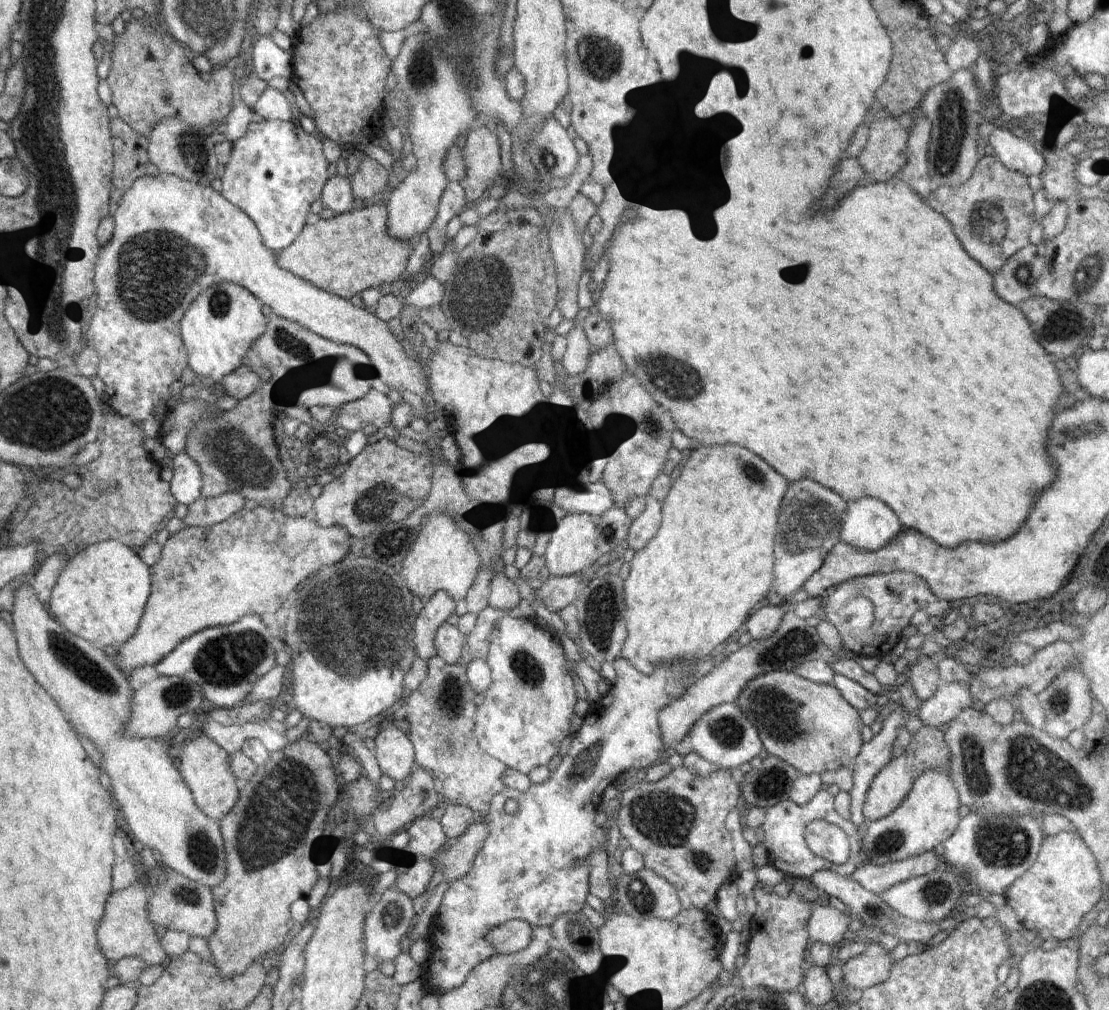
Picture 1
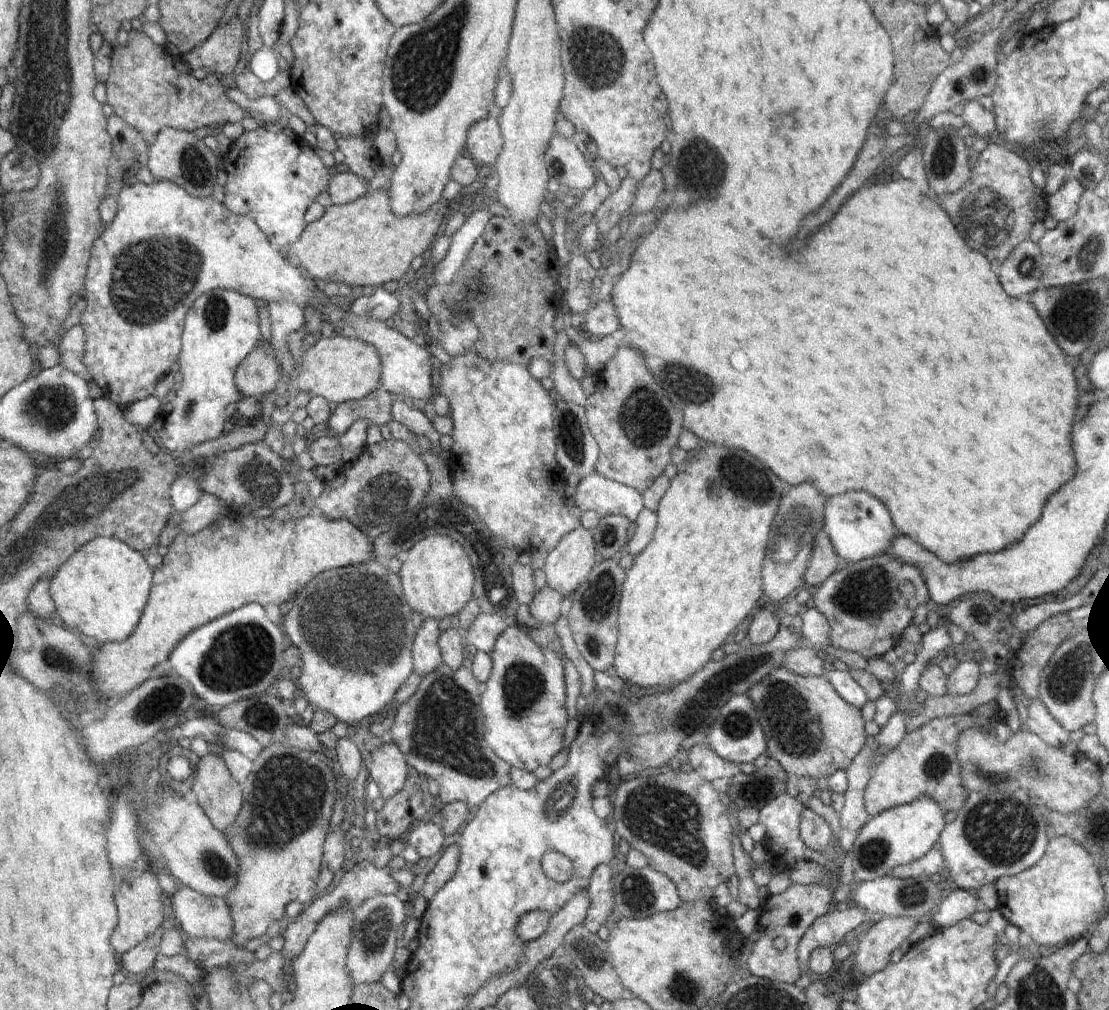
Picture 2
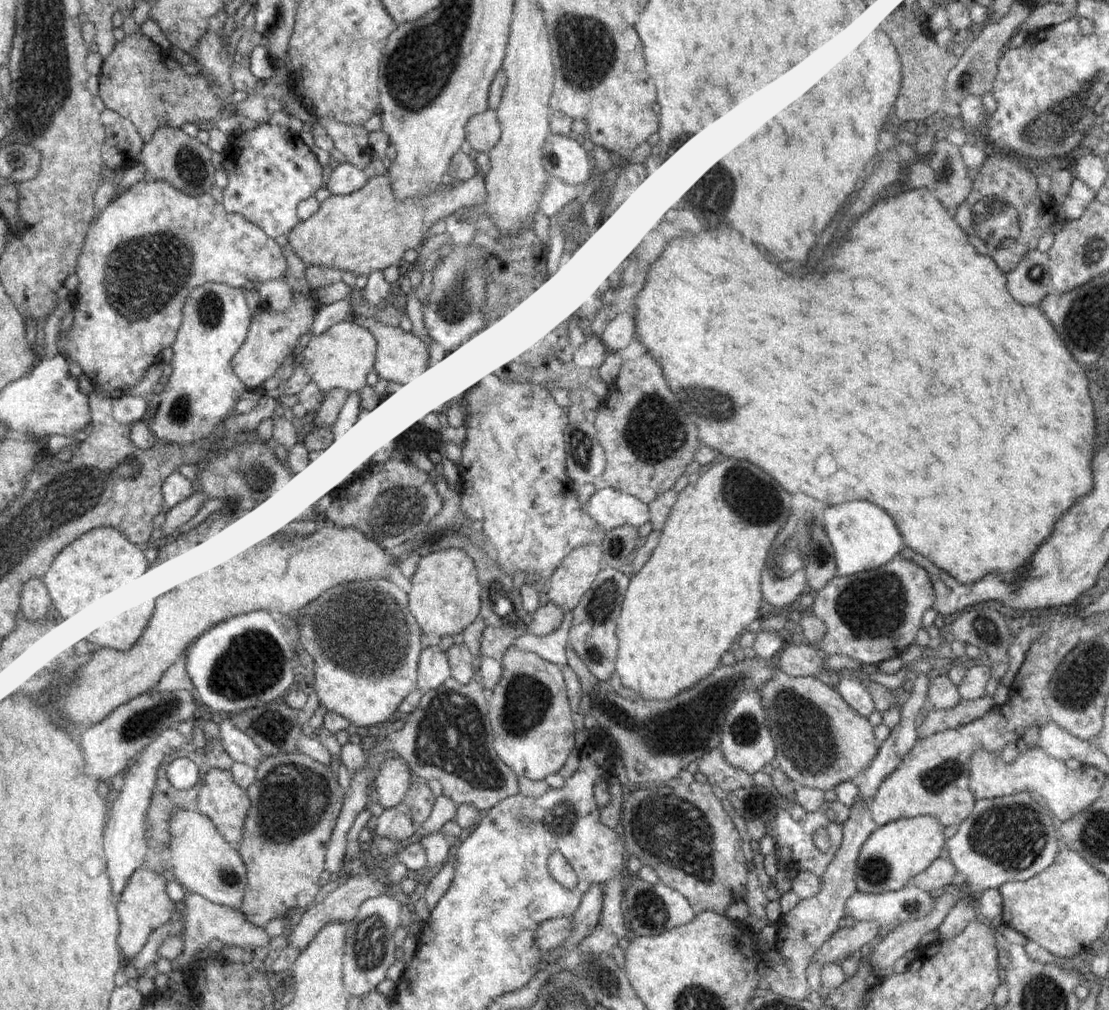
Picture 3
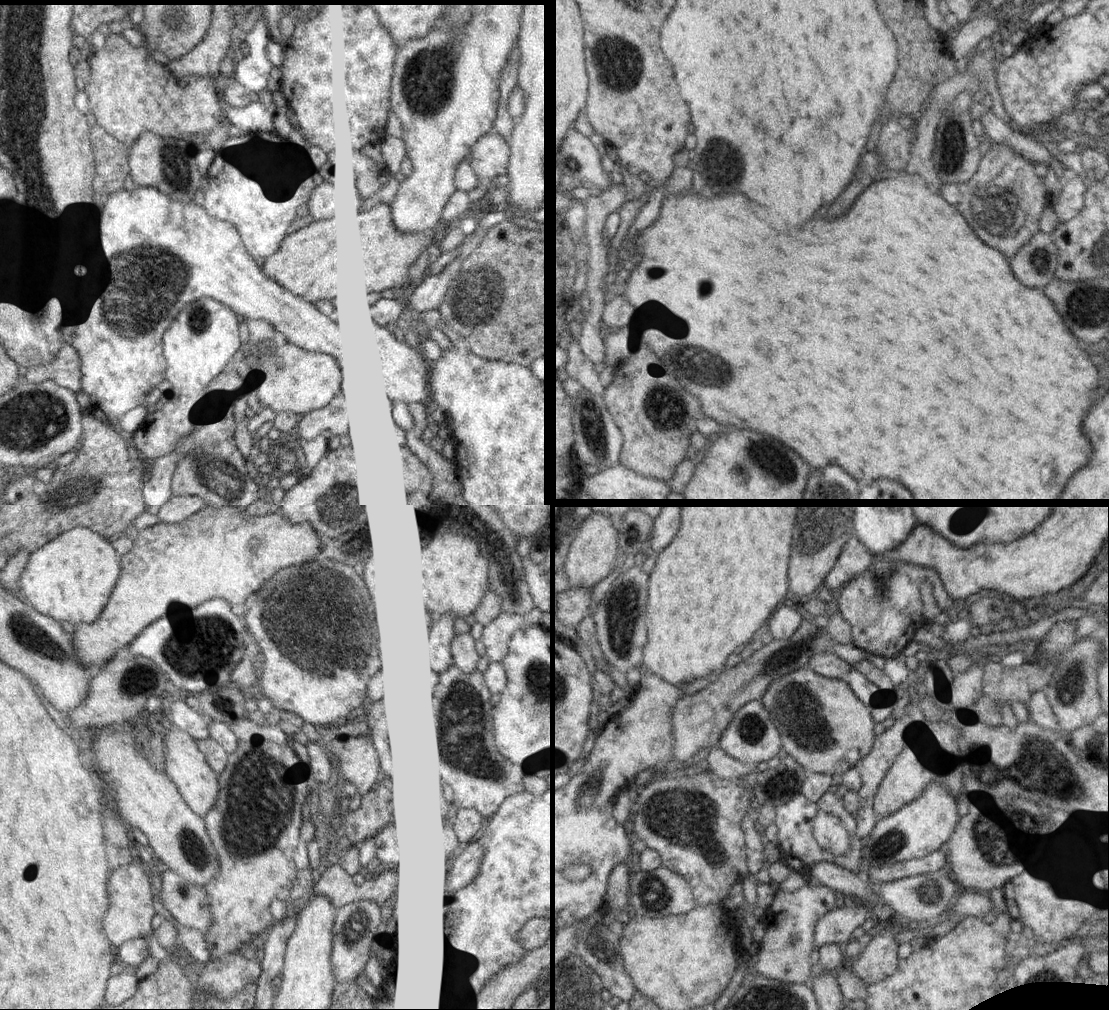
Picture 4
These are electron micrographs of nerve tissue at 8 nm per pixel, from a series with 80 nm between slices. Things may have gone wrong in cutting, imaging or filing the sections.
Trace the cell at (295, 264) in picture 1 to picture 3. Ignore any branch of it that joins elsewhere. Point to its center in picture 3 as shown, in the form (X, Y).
(366, 231)

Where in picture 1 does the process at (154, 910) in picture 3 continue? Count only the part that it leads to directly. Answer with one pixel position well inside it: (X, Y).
(126, 932)

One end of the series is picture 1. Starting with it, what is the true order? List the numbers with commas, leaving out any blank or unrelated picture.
1, 4, 2, 3

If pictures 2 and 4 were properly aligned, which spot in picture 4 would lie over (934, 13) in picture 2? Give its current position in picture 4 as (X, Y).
(938, 11)

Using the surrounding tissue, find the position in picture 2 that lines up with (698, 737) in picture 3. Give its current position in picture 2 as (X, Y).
(692, 729)

